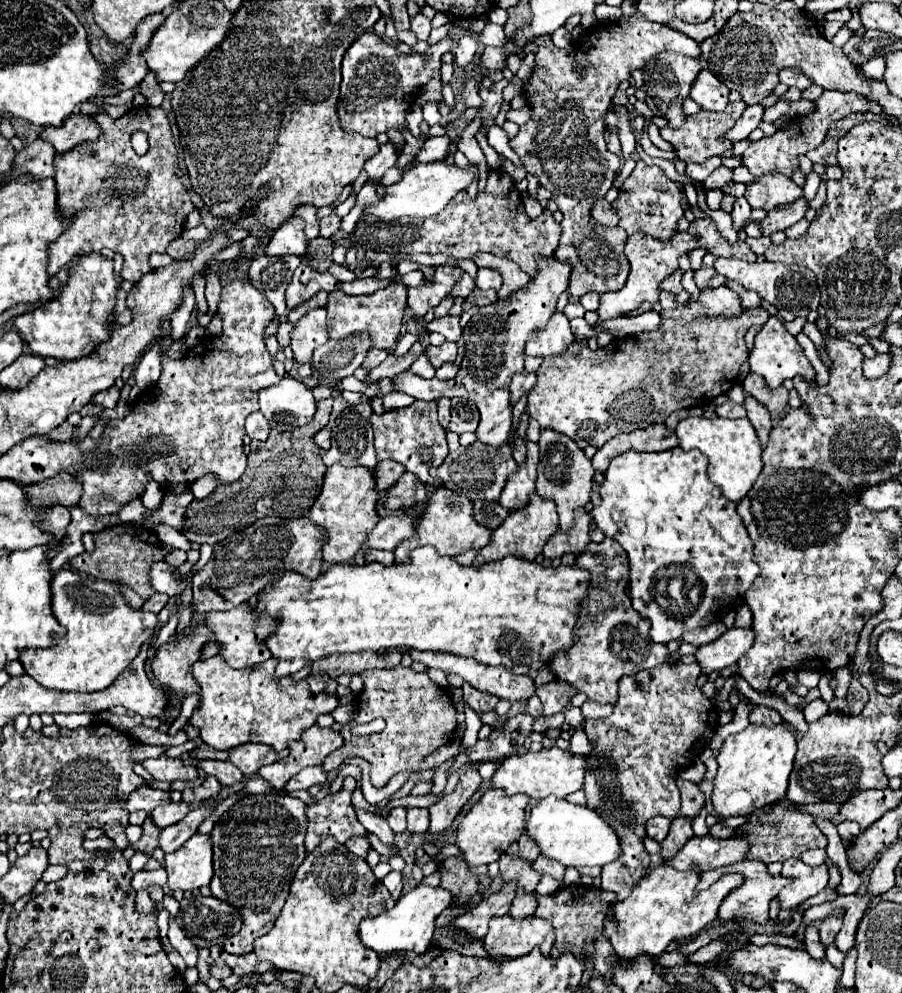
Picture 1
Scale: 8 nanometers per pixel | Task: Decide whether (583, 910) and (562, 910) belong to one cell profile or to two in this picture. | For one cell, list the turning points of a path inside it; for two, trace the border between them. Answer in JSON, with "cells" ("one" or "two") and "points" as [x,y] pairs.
{"cells":"one","points":[[572,908]]}

